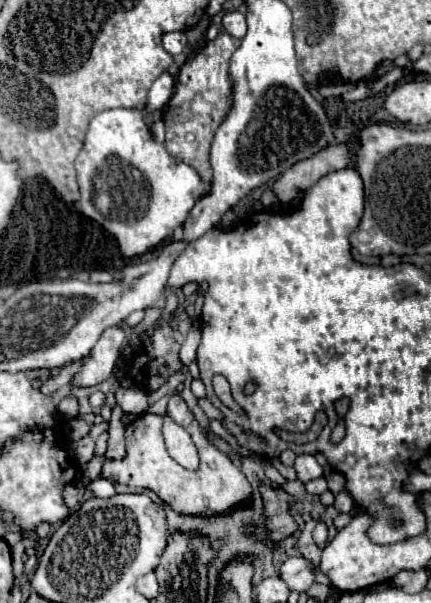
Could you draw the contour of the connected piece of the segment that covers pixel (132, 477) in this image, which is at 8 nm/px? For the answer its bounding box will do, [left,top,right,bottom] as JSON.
[107,394,251,516]

